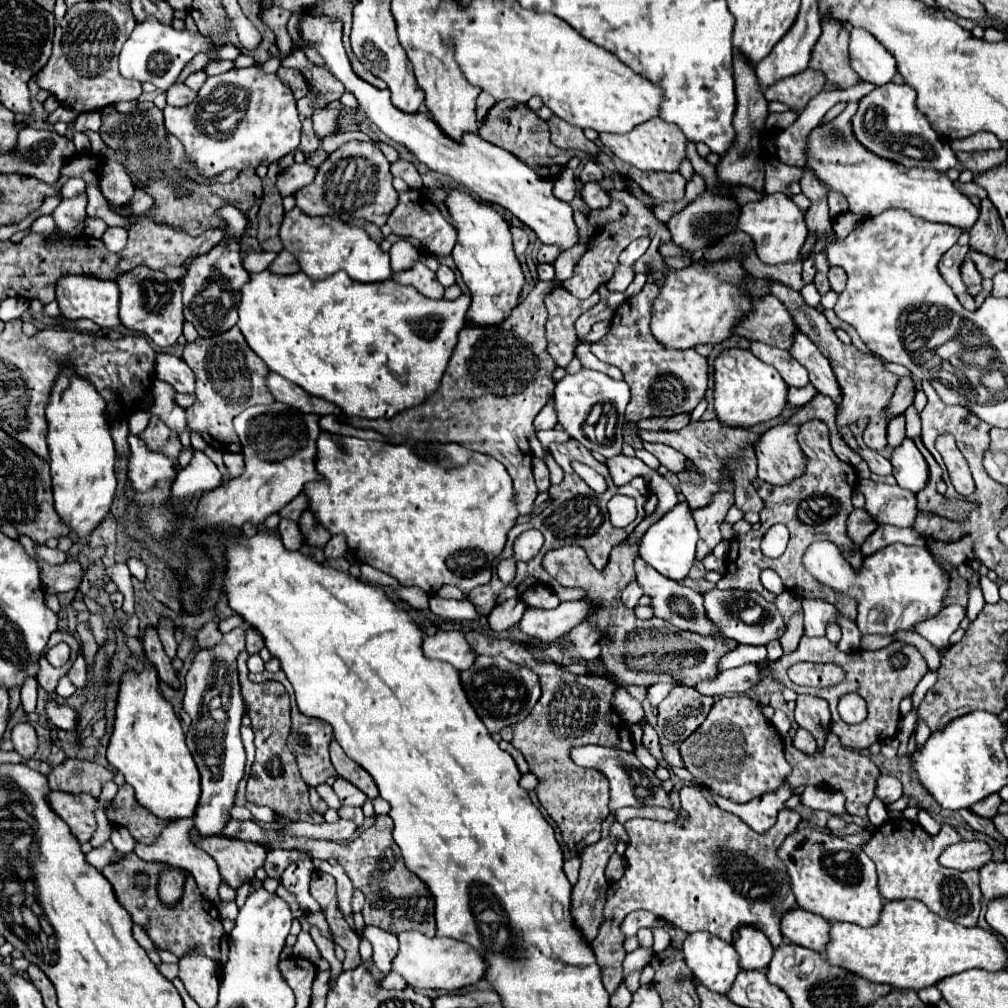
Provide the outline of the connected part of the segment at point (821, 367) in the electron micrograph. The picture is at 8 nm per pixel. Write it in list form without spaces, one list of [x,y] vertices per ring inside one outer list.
[[[795,331],[795,339],[789,353],[809,371],[809,381],[815,385],[819,393],[829,395],[831,399],[835,399],[835,403],[841,401],[841,391],[829,361],[821,355],[821,351],[807,335],[801,335],[801,331]]]

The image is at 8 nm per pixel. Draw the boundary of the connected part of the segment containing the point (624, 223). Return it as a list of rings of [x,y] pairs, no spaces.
[[[611,189],[611,191],[607,191],[607,195],[609,195],[611,201],[623,203],[623,205],[627,207],[627,213],[625,213],[621,219],[617,219],[617,221],[607,221],[607,223],[603,225],[603,229],[595,235],[593,247],[589,247],[587,253],[585,253],[585,255],[579,259],[579,263],[575,265],[575,275],[573,275],[571,279],[563,281],[563,287],[565,287],[567,291],[571,291],[571,293],[573,293],[575,297],[579,297],[579,299],[587,299],[599,285],[607,283],[607,281],[613,277],[615,269],[619,267],[619,255],[621,255],[621,251],[623,251],[633,239],[639,239],[639,237],[649,237],[649,239],[651,239],[651,245],[649,245],[647,253],[645,253],[639,261],[635,261],[635,265],[633,265],[633,271],[635,271],[635,273],[645,273],[645,275],[649,275],[649,273],[655,273],[655,271],[661,271],[661,269],[667,267],[667,265],[665,265],[665,259],[663,259],[661,253],[659,253],[659,245],[671,241],[671,235],[669,235],[669,231],[667,231],[667,225],[661,223],[661,221],[653,215],[653,211],[651,211],[649,207],[645,207],[641,201],[637,201],[637,199],[635,199],[631,193],[627,193],[625,189]]]

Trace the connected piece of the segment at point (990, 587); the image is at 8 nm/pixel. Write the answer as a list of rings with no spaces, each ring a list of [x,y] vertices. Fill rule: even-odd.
[[[981,577],[981,587],[983,587],[983,597],[987,603],[997,603],[999,601],[999,591],[995,583],[991,583],[987,577]]]

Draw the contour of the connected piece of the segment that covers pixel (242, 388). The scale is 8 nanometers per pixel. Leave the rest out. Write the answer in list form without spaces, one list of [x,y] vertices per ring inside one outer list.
[[[237,325],[221,335],[213,335],[207,339],[199,337],[197,341],[185,343],[183,361],[195,373],[197,395],[197,401],[187,409],[189,429],[199,431],[207,445],[217,451],[239,453],[241,443],[233,429],[233,417],[251,405],[267,405],[275,401],[265,385],[265,377],[269,373],[267,365],[255,355],[255,351],[251,351]]]

